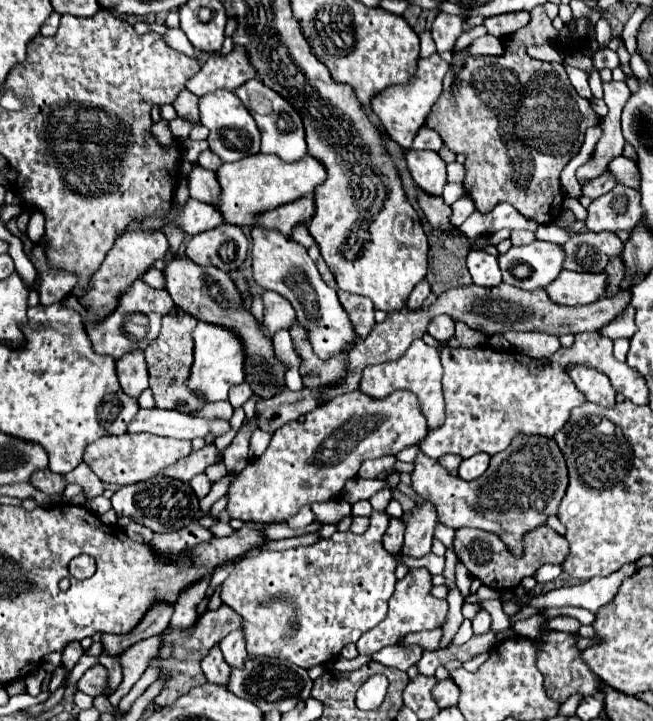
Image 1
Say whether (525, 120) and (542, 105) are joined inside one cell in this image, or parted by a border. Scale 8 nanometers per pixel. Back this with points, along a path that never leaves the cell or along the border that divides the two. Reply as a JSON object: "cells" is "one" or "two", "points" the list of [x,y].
{"cells":"one","points":[[535,115]]}

